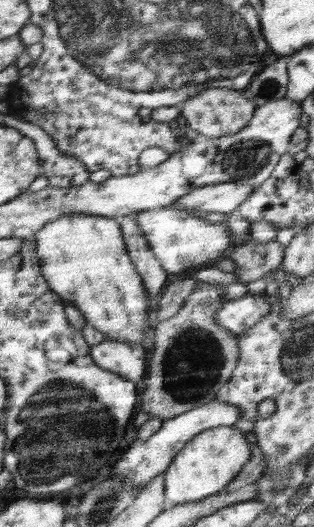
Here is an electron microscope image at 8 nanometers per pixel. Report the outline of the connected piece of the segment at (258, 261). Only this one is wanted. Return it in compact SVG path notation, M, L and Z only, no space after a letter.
M251 239L239 247L232 246L225 257L236 263L234 275L240 285L247 285L280 268L284 260L284 248L276 241L254 243Z

